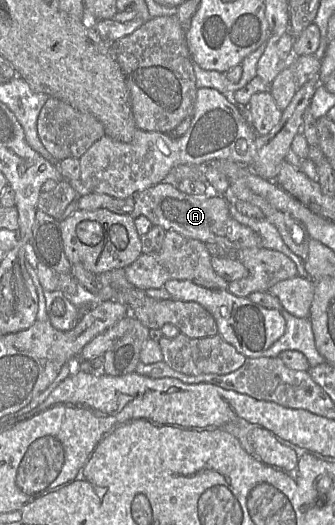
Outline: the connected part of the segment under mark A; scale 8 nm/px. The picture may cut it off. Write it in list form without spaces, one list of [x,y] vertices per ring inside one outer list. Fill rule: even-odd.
[[[171,180],[137,192],[127,198],[115,198],[107,194],[90,193],[78,196],[80,210],[108,209],[114,213],[130,215],[134,219],[147,217],[153,225],[166,231],[173,230],[181,235],[199,240],[203,243],[218,243],[230,251],[261,247],[261,237],[254,230],[245,226],[230,215],[231,198],[226,196],[193,196],[181,192]]]

